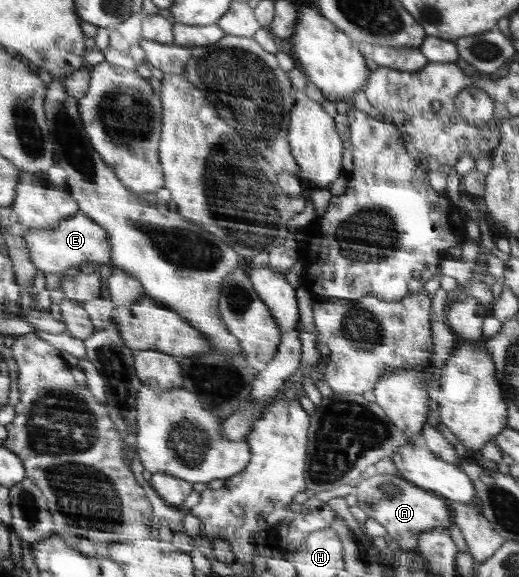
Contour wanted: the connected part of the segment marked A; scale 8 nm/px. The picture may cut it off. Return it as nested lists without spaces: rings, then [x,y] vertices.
[[[376,474],[368,480],[361,480],[353,490],[357,504],[367,518],[384,525],[387,534],[398,542],[403,551],[418,552],[420,534],[439,526],[452,528],[454,518],[448,500],[441,495],[416,487],[410,480],[397,474]]]

